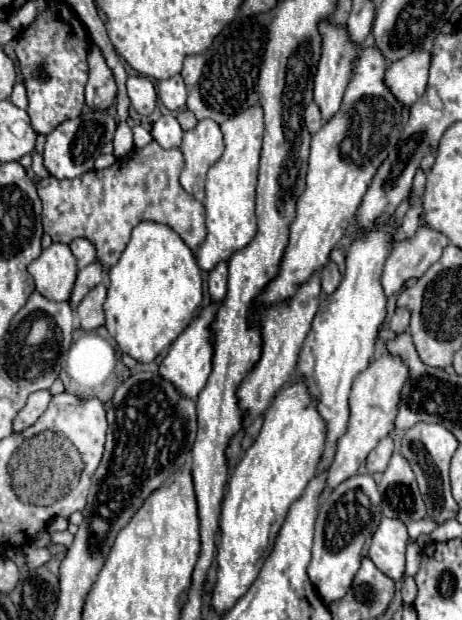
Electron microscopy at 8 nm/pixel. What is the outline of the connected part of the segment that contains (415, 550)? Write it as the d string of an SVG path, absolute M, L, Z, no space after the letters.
M411 541L406 550L405 574L414 577L421 563L422 549L416 541Z

